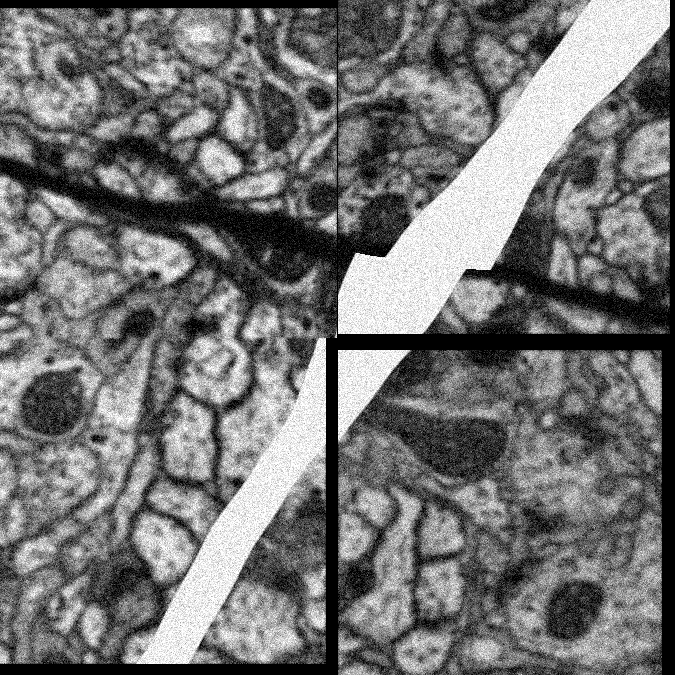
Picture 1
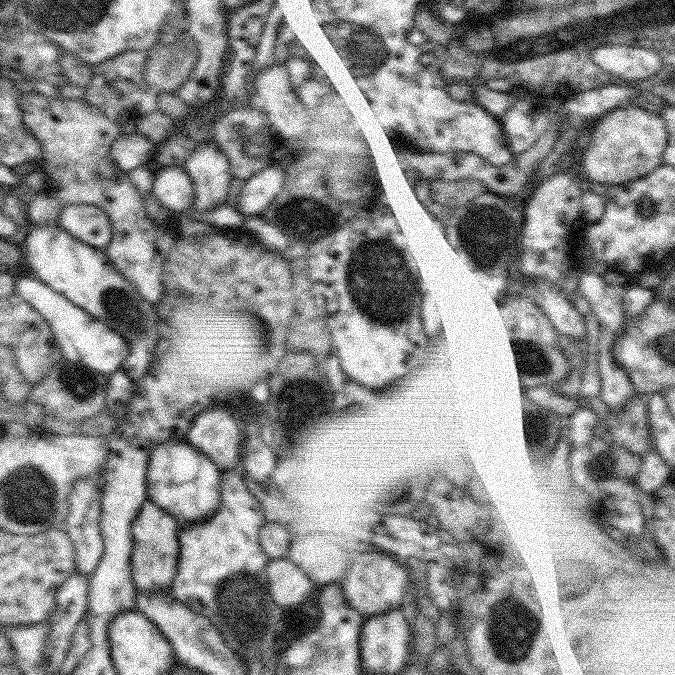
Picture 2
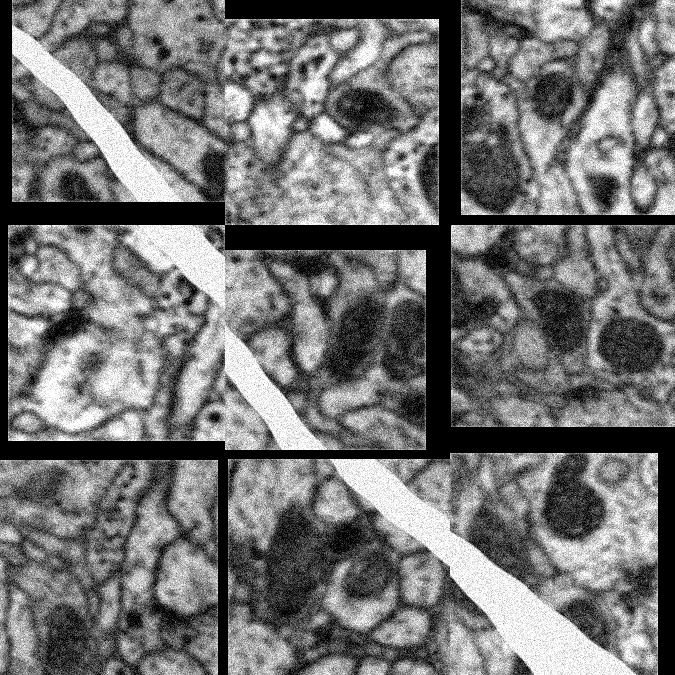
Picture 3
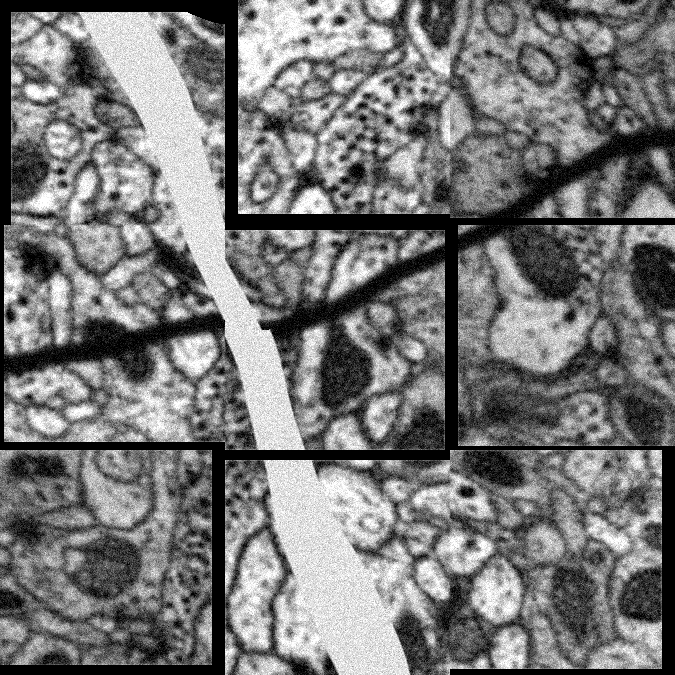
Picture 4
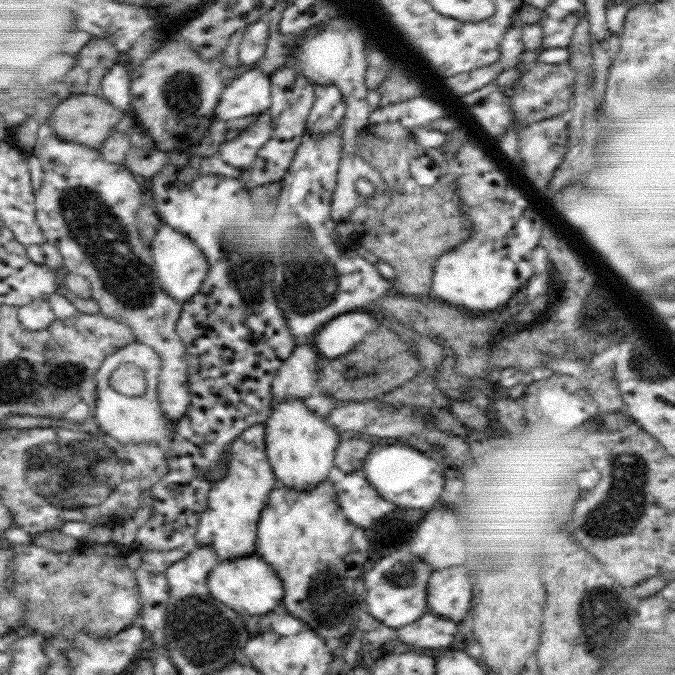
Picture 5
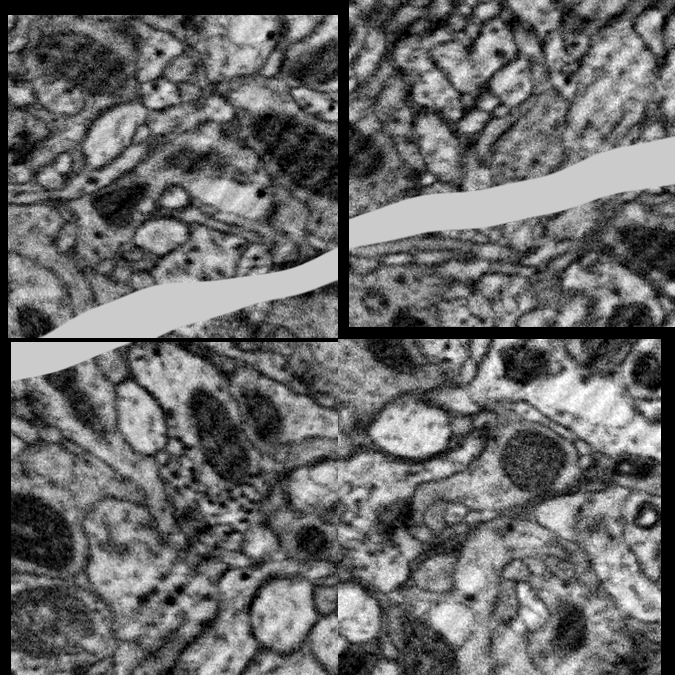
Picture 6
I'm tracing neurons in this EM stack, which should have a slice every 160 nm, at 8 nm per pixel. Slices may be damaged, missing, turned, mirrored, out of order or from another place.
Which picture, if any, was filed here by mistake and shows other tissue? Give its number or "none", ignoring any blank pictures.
none

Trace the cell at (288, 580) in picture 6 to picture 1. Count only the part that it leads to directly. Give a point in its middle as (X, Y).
(216, 366)

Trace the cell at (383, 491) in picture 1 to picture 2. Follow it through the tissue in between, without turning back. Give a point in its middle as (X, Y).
(323, 561)

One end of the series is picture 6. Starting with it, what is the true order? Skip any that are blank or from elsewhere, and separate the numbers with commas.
6, 5, 4, 3, 2, 1

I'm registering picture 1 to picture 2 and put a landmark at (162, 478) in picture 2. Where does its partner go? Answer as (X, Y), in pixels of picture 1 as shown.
(203, 382)

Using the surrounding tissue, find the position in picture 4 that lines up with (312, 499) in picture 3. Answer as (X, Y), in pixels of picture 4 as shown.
(414, 568)

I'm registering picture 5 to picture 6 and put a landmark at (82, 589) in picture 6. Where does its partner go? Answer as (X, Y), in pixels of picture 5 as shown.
(107, 443)

